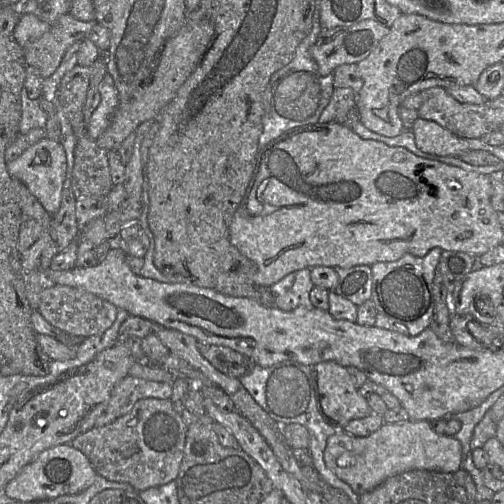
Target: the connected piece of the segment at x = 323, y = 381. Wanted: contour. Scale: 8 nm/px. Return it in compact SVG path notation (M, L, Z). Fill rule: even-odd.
M332 361L313 365L318 389L318 409L325 421L337 429L342 429L350 421L369 416L372 411L366 398L361 396L352 382L349 369Z

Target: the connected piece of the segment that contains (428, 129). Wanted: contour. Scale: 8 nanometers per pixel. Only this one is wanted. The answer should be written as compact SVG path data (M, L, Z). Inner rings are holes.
M417 118L411 128L416 146L423 152L438 156L455 156L468 150L468 141L434 121Z

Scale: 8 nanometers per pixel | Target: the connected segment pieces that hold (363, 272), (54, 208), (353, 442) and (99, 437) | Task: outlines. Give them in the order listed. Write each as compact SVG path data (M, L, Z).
M357 265L351 268L335 268L338 282L334 292L359 306L371 299L372 271L369 265Z
M44 138L27 148L17 159L6 162L10 176L20 181L52 217L58 212L66 178L66 155L60 143Z
M430 421L384 423L367 437L356 437L337 430L328 438L324 450L326 466L361 496L386 479L411 470L455 472L461 469L462 445L452 436L436 433Z
M145 398L138 400L130 412L114 422L82 433L70 444L88 458L96 474L109 481L127 483L135 491L141 492L168 484L177 478L184 456L187 431L188 426L174 410L170 399Z

